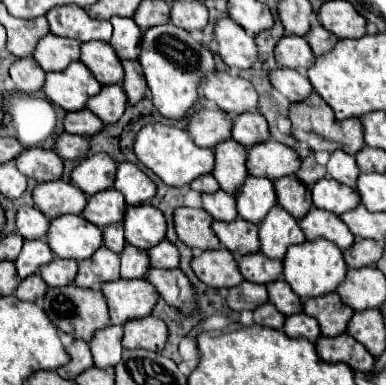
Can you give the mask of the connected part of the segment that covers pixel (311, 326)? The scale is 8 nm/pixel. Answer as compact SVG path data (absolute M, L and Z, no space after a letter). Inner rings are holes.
M296 313L296 315L288 315L284 319L284 329L282 329L288 337L306 337L308 341L316 341L320 337L320 329L318 329L318 321L314 317L308 317L306 313Z

